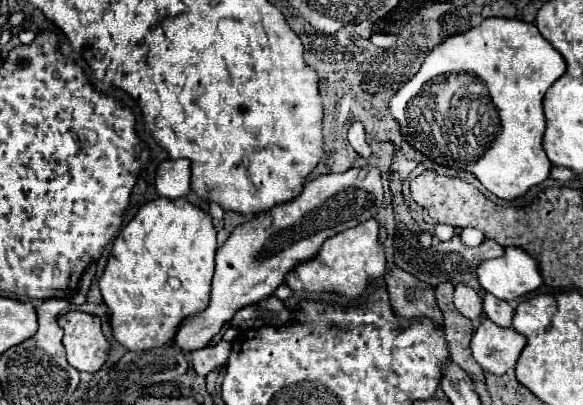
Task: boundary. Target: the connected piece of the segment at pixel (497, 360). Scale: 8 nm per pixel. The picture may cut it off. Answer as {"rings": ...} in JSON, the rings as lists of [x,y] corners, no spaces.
{"rings":[[[480,318],[480,324],[472,336],[472,356],[476,362],[492,374],[502,376],[506,370],[516,366],[516,360],[526,344],[526,338],[512,326],[500,328],[488,318]]]}

